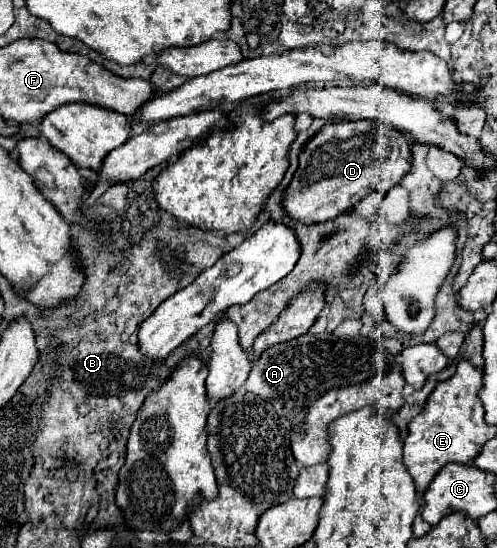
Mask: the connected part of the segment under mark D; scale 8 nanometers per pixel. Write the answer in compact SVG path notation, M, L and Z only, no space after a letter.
M383 121L327 123L301 151L299 167L285 193L285 211L305 225L335 219L373 191L387 193L411 169L411 143Z

